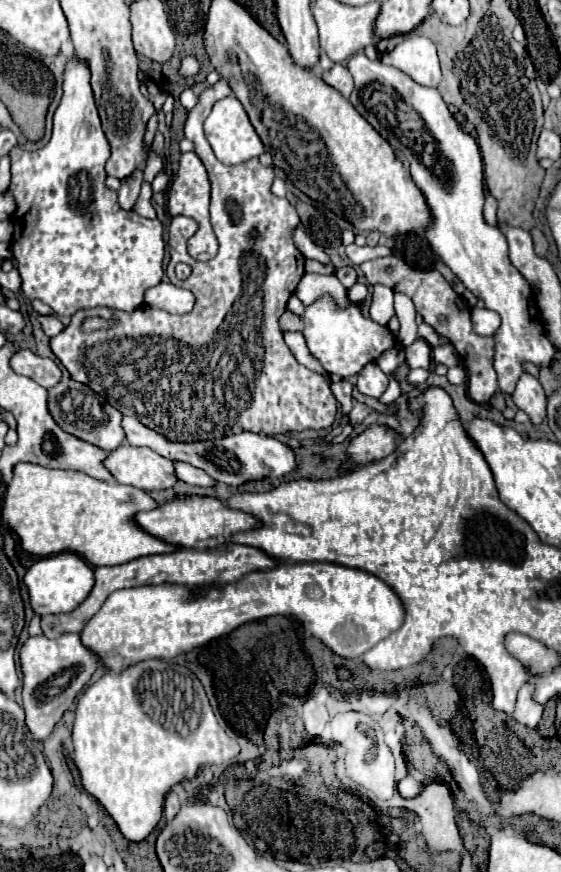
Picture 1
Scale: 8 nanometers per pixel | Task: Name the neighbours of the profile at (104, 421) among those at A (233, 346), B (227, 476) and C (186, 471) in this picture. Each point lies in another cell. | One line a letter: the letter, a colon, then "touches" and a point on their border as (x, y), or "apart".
A: touches (97, 395)
B: touches (122, 429)
C: apart

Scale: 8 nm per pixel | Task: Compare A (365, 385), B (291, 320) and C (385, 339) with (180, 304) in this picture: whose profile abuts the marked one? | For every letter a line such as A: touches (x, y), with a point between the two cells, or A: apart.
A: apart
B: apart
C: apart

